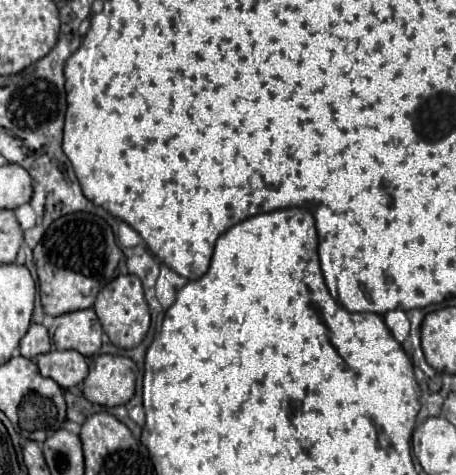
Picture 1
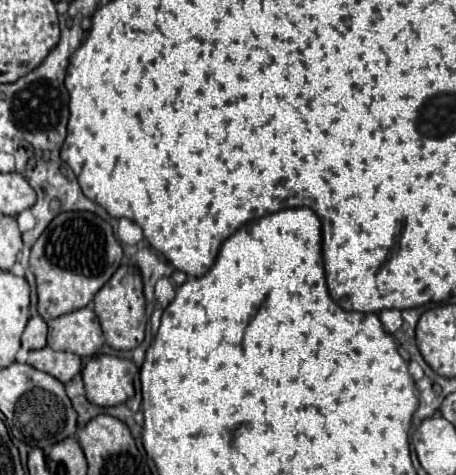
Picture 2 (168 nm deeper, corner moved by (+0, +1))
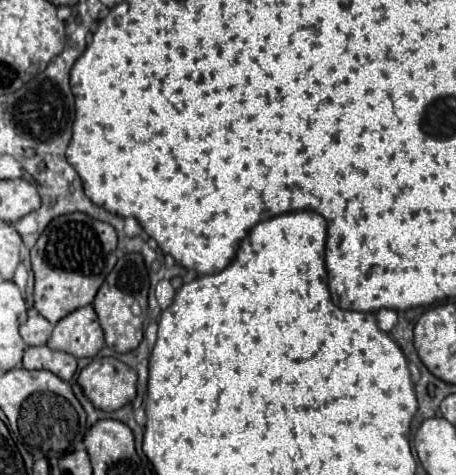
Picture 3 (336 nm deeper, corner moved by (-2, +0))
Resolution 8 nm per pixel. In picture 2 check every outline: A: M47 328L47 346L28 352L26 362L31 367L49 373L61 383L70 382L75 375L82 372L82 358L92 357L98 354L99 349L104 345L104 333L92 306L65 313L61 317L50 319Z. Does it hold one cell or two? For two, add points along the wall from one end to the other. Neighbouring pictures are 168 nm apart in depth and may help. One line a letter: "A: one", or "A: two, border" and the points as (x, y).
A: two, border (47, 346), (56, 350), (74, 352), (82, 357)

